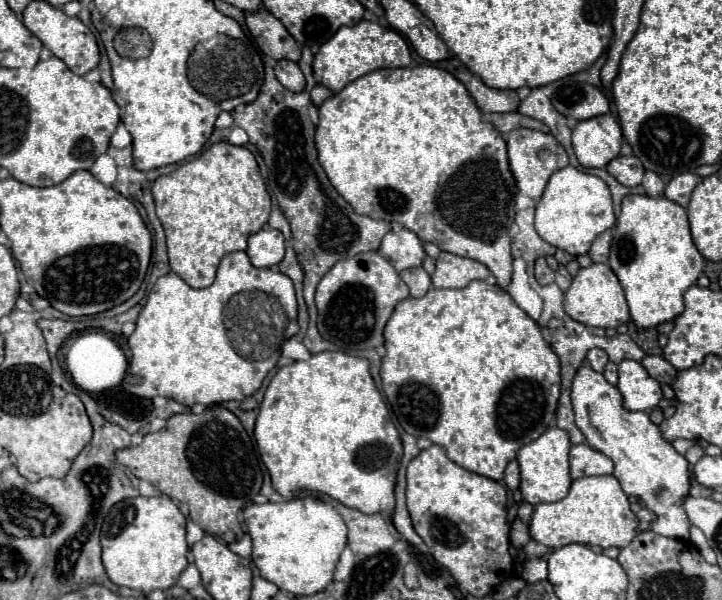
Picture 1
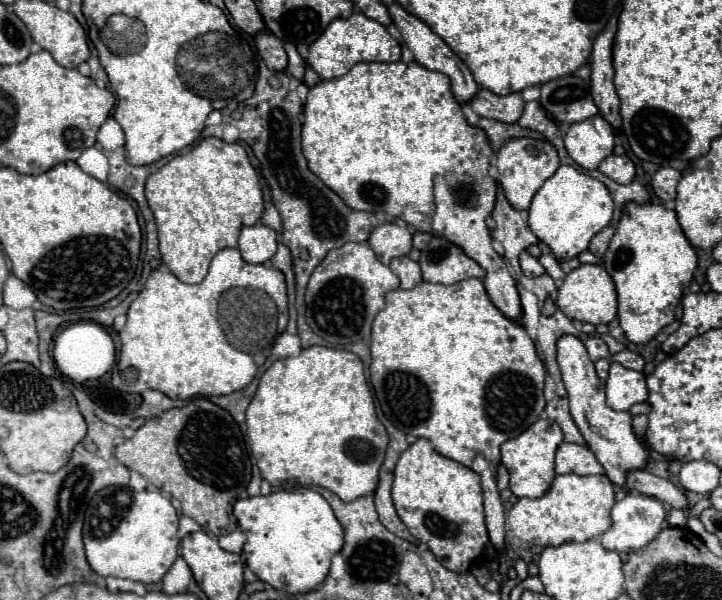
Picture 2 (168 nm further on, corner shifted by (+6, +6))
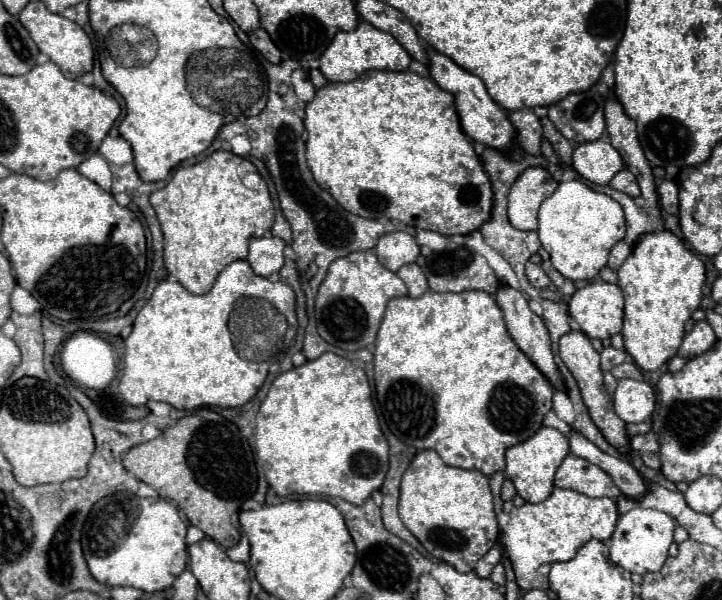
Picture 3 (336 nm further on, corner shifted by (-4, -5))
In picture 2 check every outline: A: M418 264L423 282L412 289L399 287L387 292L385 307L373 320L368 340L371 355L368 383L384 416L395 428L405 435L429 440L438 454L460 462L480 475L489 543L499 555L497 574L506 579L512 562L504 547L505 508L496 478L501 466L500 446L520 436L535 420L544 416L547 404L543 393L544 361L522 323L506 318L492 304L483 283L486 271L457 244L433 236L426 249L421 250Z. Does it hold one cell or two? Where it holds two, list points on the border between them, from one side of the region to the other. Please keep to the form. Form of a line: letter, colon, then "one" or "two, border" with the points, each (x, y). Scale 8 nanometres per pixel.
A: two, border (482, 279), (473, 276), (451, 284), (423, 281)

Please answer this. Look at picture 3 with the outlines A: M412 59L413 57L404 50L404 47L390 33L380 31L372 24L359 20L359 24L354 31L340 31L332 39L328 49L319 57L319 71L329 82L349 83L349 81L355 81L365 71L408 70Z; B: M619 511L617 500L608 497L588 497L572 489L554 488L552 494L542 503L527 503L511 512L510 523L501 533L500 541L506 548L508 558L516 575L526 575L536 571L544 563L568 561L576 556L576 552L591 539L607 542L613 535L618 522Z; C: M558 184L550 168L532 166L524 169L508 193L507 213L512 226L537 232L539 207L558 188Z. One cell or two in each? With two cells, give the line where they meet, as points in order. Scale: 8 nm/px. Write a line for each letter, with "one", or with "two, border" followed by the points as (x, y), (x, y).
A: one
B: one
C: one

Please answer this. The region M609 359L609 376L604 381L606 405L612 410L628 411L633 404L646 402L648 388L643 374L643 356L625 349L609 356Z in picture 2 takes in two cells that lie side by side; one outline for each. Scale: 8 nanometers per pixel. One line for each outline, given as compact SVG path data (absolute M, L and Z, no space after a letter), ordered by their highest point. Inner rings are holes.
M628 349L609 356L609 359L611 359L611 362L618 362L624 368L636 370L636 372L643 372L645 367L645 359L643 356Z
M611 362L609 376L604 383L606 405L612 410L628 411L633 404L647 401L648 388L643 372Z

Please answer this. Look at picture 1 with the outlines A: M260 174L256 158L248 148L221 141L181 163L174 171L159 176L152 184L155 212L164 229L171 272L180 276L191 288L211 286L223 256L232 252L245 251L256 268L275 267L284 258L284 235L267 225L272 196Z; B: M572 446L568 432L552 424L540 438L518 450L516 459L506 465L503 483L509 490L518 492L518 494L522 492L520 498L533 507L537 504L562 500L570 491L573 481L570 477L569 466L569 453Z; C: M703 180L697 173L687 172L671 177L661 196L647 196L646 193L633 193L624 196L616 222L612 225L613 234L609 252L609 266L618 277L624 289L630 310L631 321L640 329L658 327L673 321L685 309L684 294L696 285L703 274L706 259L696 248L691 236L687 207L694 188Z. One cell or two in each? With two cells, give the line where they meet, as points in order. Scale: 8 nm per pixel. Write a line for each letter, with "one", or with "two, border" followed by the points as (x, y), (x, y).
A: two, border (266, 225), (247, 238), (245, 250)
B: two, border (515, 459), (519, 466), (518, 491)
C: two, border (662, 195), (679, 203), (686, 209)

